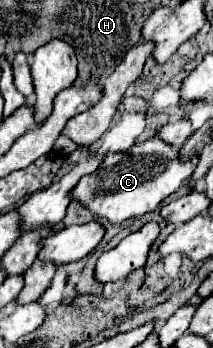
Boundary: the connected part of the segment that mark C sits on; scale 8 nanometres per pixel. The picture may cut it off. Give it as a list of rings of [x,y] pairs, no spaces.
[[[149,138],[125,152],[109,152],[103,158],[103,164],[95,172],[83,176],[69,194],[71,200],[87,206],[93,216],[107,218],[111,224],[123,224],[131,218],[153,212],[163,202],[163,198],[181,188],[193,170],[195,158],[181,162],[177,148],[165,144],[159,138]]]

